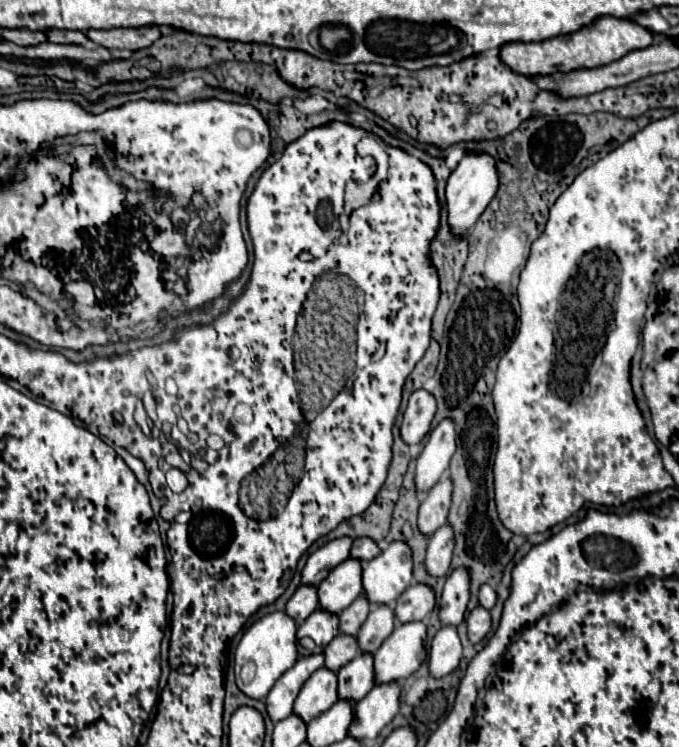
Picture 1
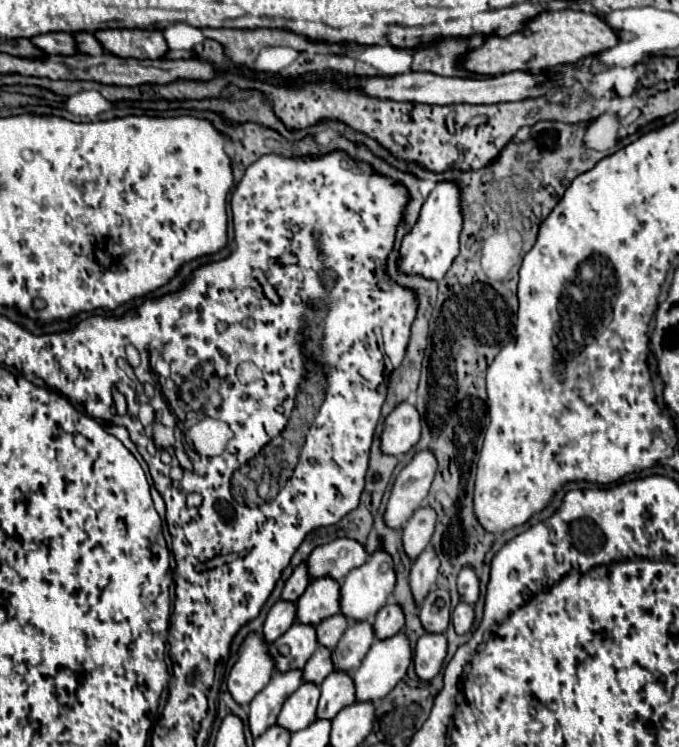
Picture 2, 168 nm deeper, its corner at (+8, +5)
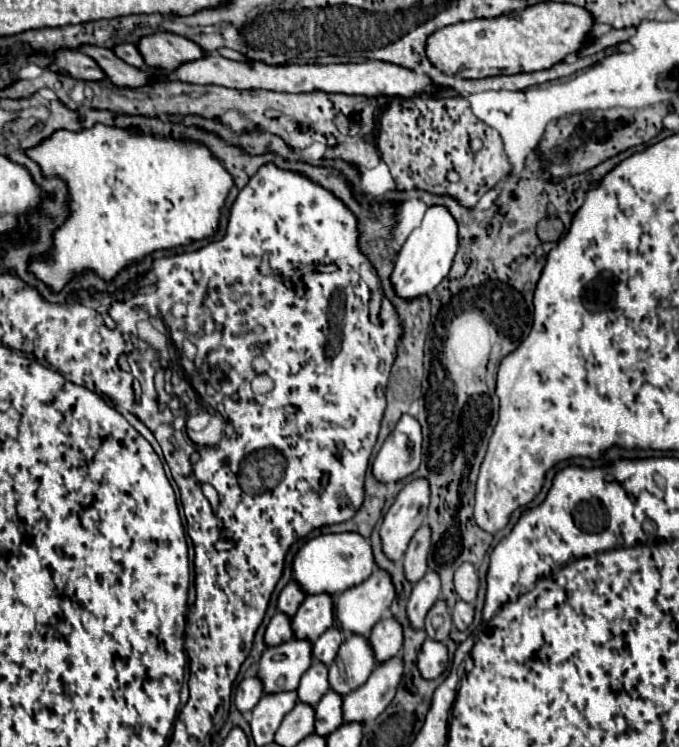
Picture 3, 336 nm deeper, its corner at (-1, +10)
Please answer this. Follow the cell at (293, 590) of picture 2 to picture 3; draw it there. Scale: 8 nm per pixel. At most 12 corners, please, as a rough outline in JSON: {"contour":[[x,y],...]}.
{"contour":[[297,582],[279,594],[277,608],[291,618],[305,594]]}

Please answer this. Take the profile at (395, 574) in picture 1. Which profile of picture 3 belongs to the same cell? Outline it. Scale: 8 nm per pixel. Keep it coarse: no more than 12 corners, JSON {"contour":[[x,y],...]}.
{"contour":[[383,570],[335,594],[335,626],[369,636],[395,598]]}

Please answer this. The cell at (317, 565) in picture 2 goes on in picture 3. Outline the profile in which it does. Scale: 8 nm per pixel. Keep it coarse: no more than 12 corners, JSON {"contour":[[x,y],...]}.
{"contour":[[357,532],[309,538],[293,558],[307,596],[339,594],[373,572]]}

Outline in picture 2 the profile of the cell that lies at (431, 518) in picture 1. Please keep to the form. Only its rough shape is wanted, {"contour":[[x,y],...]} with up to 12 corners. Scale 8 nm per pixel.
{"contour":[[422,505],[404,525],[404,551],[418,557],[430,543],[436,513]]}

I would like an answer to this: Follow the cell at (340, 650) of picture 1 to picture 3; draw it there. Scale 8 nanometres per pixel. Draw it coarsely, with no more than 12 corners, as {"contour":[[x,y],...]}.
{"contour":[[321,662],[301,676],[299,702],[317,706],[329,690],[327,666]]}

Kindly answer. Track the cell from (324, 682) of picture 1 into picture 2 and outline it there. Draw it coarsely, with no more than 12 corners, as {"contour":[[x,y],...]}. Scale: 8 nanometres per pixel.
{"contour":[[302,683],[282,705],[278,725],[300,731],[316,719],[320,687]]}

